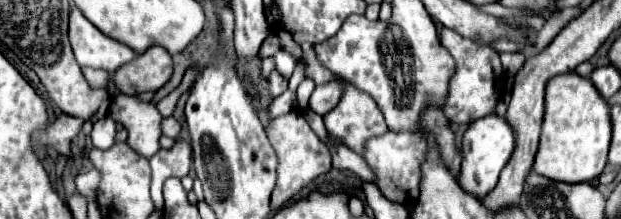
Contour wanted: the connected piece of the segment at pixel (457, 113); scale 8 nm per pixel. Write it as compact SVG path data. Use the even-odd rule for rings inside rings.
M449 28L441 30L441 44L449 50L449 54L457 62L457 72L451 80L447 106L443 110L449 124L471 124L473 120L495 114L495 106L501 98L501 86L503 86L501 74L499 74L499 70L501 70L499 54L491 46L485 46L485 48L477 46L471 40L465 40L463 36L459 36L457 32L453 32Z

